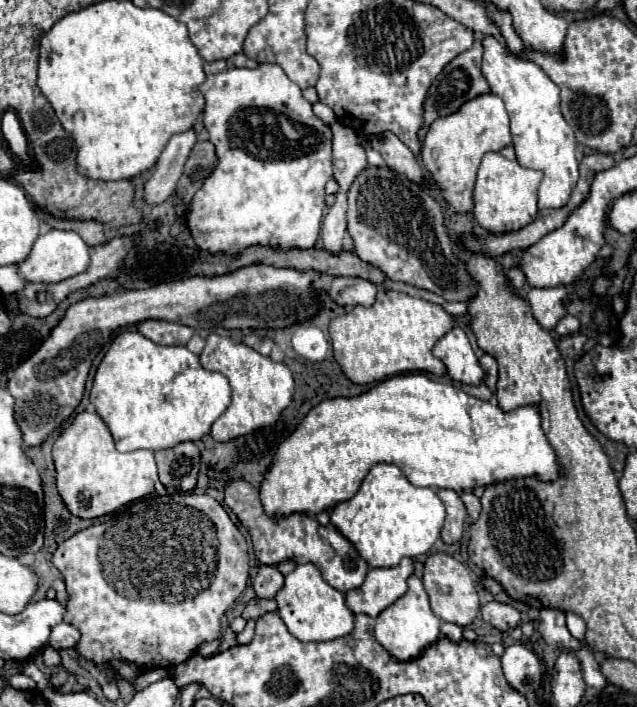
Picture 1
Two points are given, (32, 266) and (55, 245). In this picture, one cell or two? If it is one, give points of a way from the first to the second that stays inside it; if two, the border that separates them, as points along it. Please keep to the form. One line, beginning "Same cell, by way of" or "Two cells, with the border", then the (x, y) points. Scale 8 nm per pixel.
Same cell, by way of (43, 254)

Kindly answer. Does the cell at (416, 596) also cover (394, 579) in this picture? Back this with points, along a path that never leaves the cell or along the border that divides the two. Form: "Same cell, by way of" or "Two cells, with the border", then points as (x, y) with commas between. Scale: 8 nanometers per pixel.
Two cells, with the border (375, 619), (380, 612), (394, 604), (400, 596), (403, 596), (408, 591), (407, 581), (413, 575)

